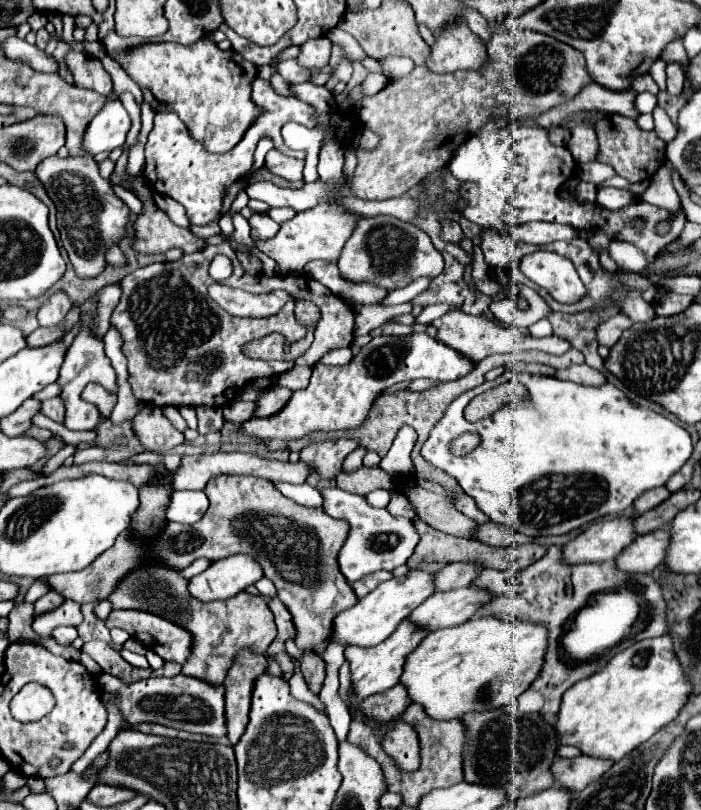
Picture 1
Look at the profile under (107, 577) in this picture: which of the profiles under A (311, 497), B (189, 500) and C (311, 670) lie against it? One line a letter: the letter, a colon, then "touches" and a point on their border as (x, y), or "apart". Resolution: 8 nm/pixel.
A: touches (294, 501)
B: touches (199, 519)
C: touches (313, 650)

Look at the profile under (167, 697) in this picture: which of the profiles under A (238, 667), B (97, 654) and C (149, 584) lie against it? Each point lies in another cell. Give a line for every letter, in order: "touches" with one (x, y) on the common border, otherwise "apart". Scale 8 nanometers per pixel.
A: touches (224, 710)
B: touches (138, 680)
C: touches (201, 679)

